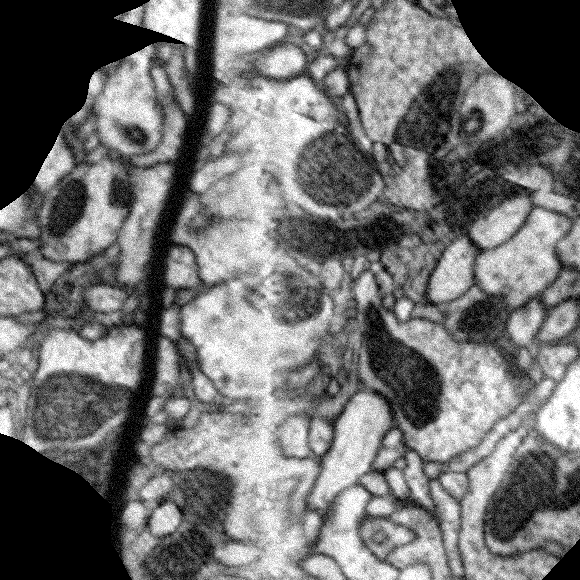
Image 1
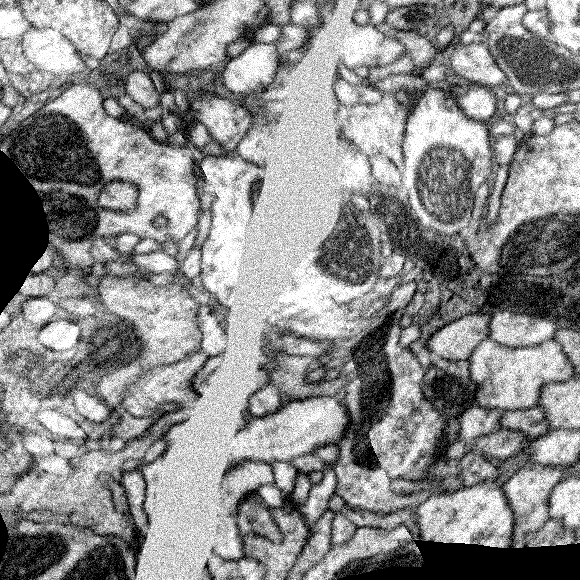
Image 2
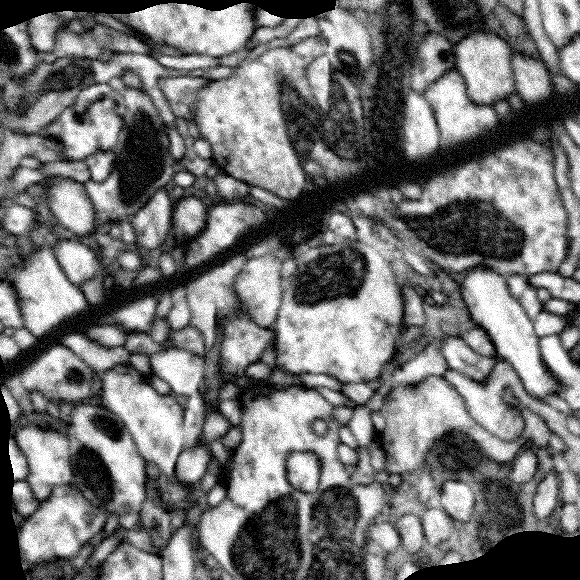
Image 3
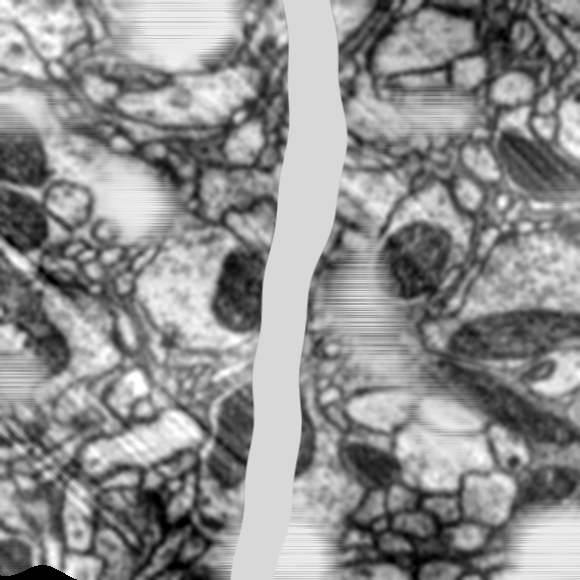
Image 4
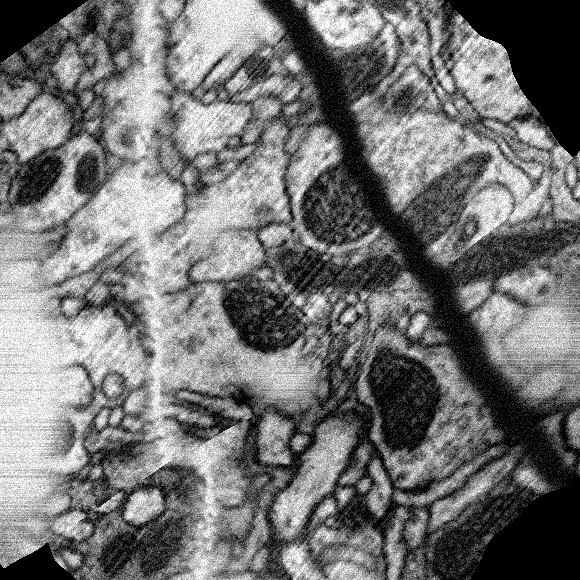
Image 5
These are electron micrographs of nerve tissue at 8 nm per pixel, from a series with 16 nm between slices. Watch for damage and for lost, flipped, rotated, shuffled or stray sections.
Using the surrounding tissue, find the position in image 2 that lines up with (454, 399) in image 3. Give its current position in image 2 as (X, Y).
(175, 356)

